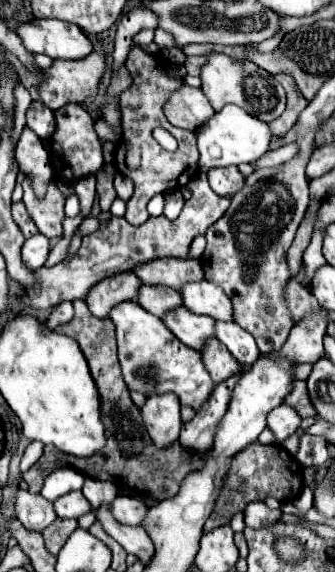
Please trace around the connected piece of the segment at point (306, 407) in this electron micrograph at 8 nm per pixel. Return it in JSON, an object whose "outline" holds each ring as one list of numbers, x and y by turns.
{"outline":[[293,381,293,387,291,387,291,393,285,397,285,403,293,409,297,409,297,413,301,417,315,417,315,409,309,401,309,395,307,395,307,385,305,381]]}

